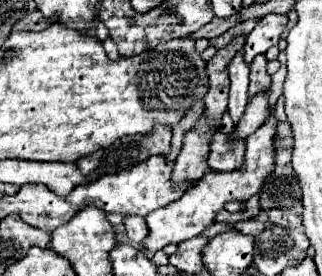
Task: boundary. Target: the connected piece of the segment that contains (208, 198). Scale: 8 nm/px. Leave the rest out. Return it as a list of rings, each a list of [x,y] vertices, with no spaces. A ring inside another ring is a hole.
[[[270,116],[262,130],[256,130],[246,138],[246,152],[244,162],[238,170],[230,172],[206,172],[190,190],[184,192],[180,200],[170,202],[164,208],[158,208],[146,216],[146,222],[150,226],[150,238],[142,244],[150,252],[162,250],[166,244],[180,244],[184,240],[190,240],[198,236],[202,230],[206,230],[210,224],[214,224],[216,214],[226,206],[226,202],[246,202],[250,196],[254,196],[266,174],[274,168],[274,126],[276,118]]]

